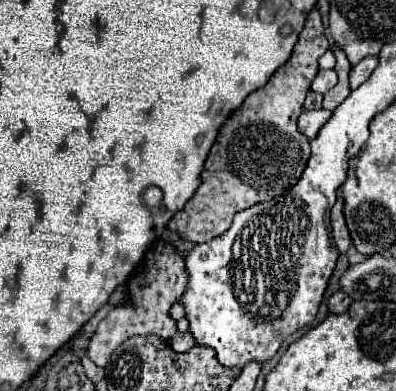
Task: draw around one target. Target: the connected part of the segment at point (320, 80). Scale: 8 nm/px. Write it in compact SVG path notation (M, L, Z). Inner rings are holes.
M319 70L319 74L315 76L315 80L311 82L311 90L325 94L327 90L331 90L337 84L337 74L335 70Z

